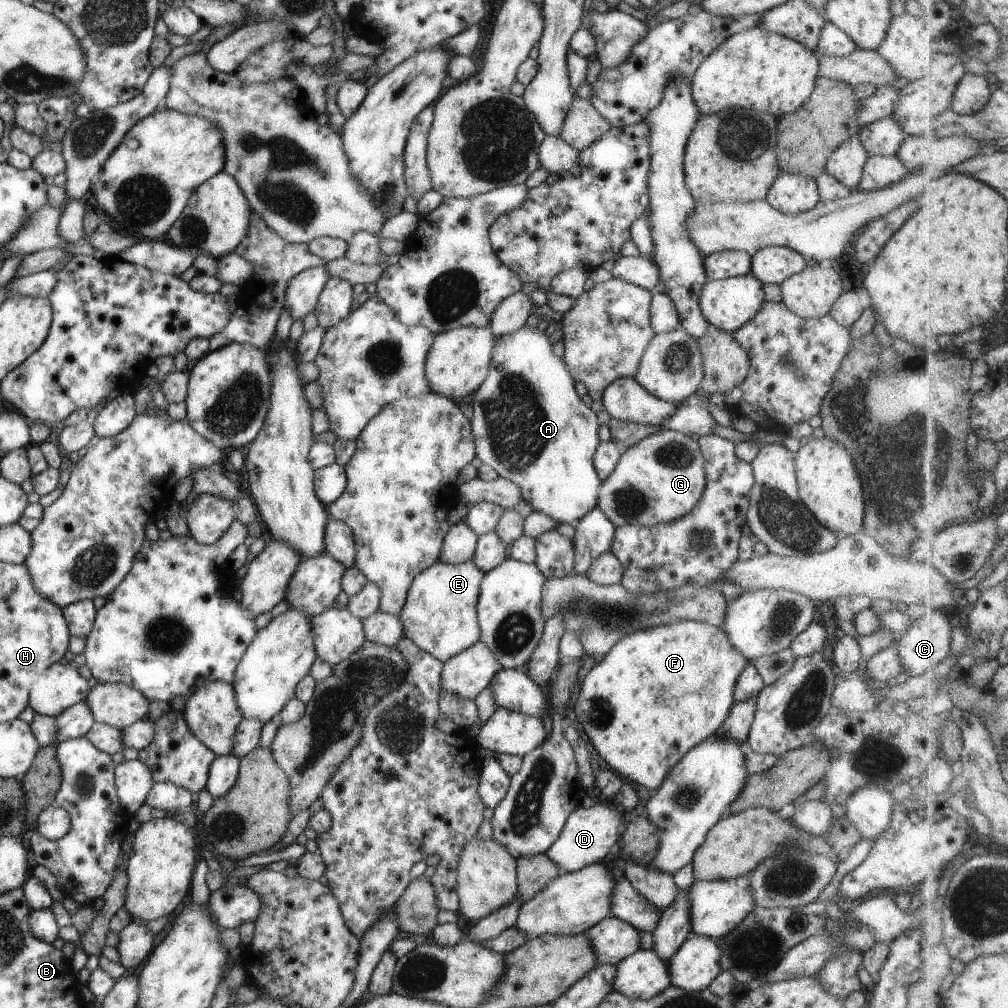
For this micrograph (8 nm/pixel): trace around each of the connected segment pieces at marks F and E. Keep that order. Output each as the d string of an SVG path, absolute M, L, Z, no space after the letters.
M687 620L674 622L674 624L668 624L668 626L643 628L642 630L638 630L638 632L633 632L630 636L622 638L620 642L614 645L614 648L610 652L604 655L602 662L598 662L598 664L592 666L592 670L588 672L588 675L586 675L581 684L578 699L574 702L574 710L578 722L580 722L594 748L604 758L606 764L612 770L616 770L618 774L622 774L622 776L644 786L653 793L657 788L660 788L668 772L674 768L675 764L678 764L682 760L682 757L691 748L694 748L696 744L700 744L702 740L706 740L708 736L717 734L718 728L726 720L728 712L732 710L732 706L735 703L734 688L736 682L748 664L751 664L751 661L746 660L740 652L736 652L736 648L732 648L732 644L730 644L730 640L728 640L728 636L726 636L723 628L714 628L714 626L703 622Z
M472 559L460 564L446 564L437 560L412 580L399 617L404 636L420 650L446 662L480 638L477 608L480 585L484 576Z

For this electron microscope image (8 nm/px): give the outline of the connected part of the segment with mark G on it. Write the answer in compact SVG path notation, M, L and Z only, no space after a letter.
M663 428L622 451L614 472L599 486L598 506L616 528L672 522L698 504L706 483L699 441Z

